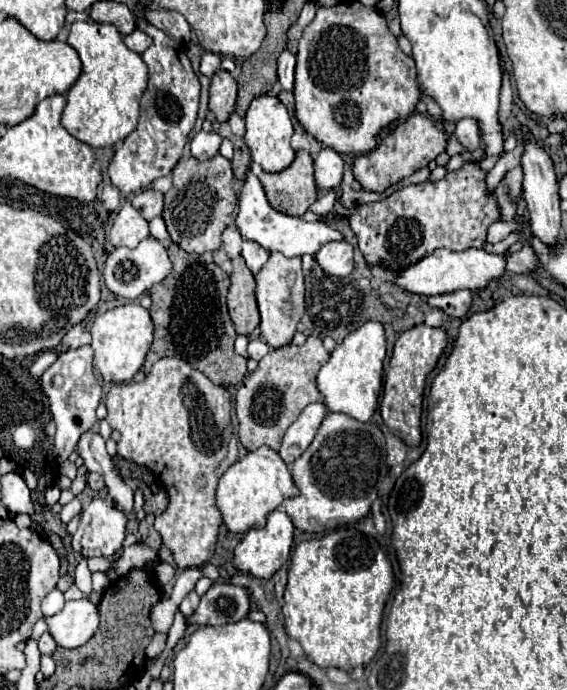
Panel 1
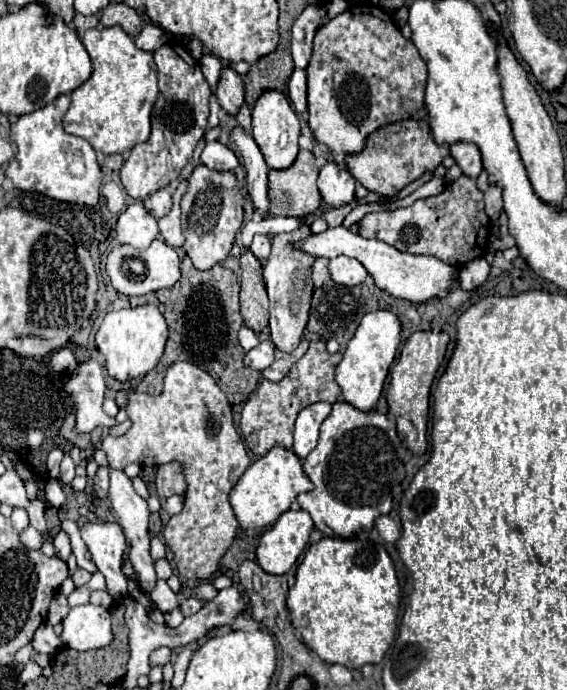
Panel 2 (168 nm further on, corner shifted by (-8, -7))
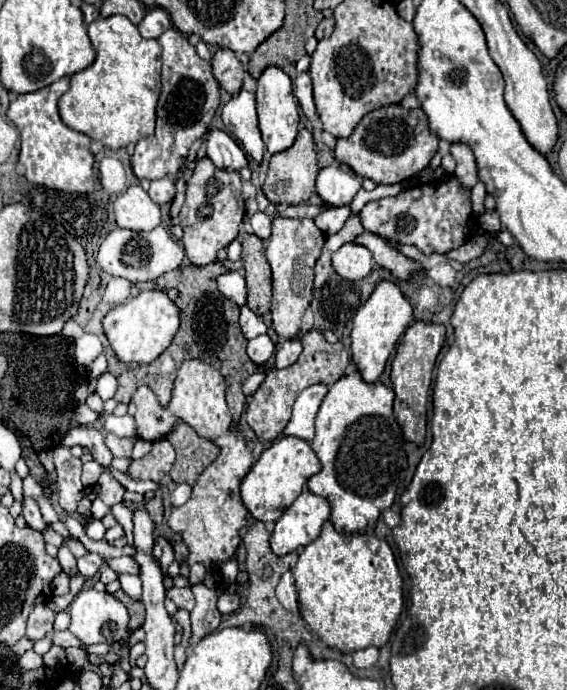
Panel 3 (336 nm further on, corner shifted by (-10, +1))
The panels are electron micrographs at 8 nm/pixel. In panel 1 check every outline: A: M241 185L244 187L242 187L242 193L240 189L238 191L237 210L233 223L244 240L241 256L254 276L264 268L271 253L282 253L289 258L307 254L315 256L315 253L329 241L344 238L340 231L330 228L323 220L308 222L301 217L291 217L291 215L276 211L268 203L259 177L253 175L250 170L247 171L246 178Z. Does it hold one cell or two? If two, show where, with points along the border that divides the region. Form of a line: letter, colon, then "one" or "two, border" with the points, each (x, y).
A: two, border (244, 241), (250, 240), (257, 243), (270, 253)

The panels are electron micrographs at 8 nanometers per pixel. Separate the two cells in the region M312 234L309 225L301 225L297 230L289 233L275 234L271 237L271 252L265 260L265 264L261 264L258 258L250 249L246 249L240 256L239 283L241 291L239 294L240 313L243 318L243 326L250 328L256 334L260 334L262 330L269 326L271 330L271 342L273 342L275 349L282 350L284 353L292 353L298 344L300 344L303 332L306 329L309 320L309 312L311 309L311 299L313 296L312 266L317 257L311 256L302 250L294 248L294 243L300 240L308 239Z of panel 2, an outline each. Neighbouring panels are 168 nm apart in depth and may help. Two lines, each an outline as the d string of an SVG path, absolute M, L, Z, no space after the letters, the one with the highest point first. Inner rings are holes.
M301 225L289 233L271 237L271 252L263 264L263 277L269 298L269 329L275 349L292 353L300 344L306 329L313 296L312 266L317 257L294 248L294 243L308 239L312 234L309 225Z
M246 249L239 259L239 301L243 326L260 334L269 326L269 298L263 277L263 265L250 249Z

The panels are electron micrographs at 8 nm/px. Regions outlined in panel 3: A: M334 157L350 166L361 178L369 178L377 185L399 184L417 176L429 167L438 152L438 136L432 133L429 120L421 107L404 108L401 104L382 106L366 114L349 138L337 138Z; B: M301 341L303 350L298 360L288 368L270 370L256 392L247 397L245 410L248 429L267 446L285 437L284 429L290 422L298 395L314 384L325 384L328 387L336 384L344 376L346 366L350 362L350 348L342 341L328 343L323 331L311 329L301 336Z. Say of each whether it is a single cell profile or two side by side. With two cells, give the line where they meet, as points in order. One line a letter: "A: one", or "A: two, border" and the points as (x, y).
A: one
B: one

